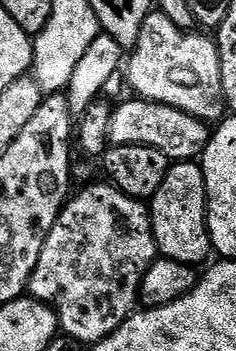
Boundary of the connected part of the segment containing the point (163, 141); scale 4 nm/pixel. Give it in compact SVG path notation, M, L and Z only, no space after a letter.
M132 99L114 108L111 115L110 145L142 145L155 147L155 151L163 151L170 162L197 161L205 152L211 136L211 129L204 121L195 115L187 115L175 107L167 107L163 103Z

